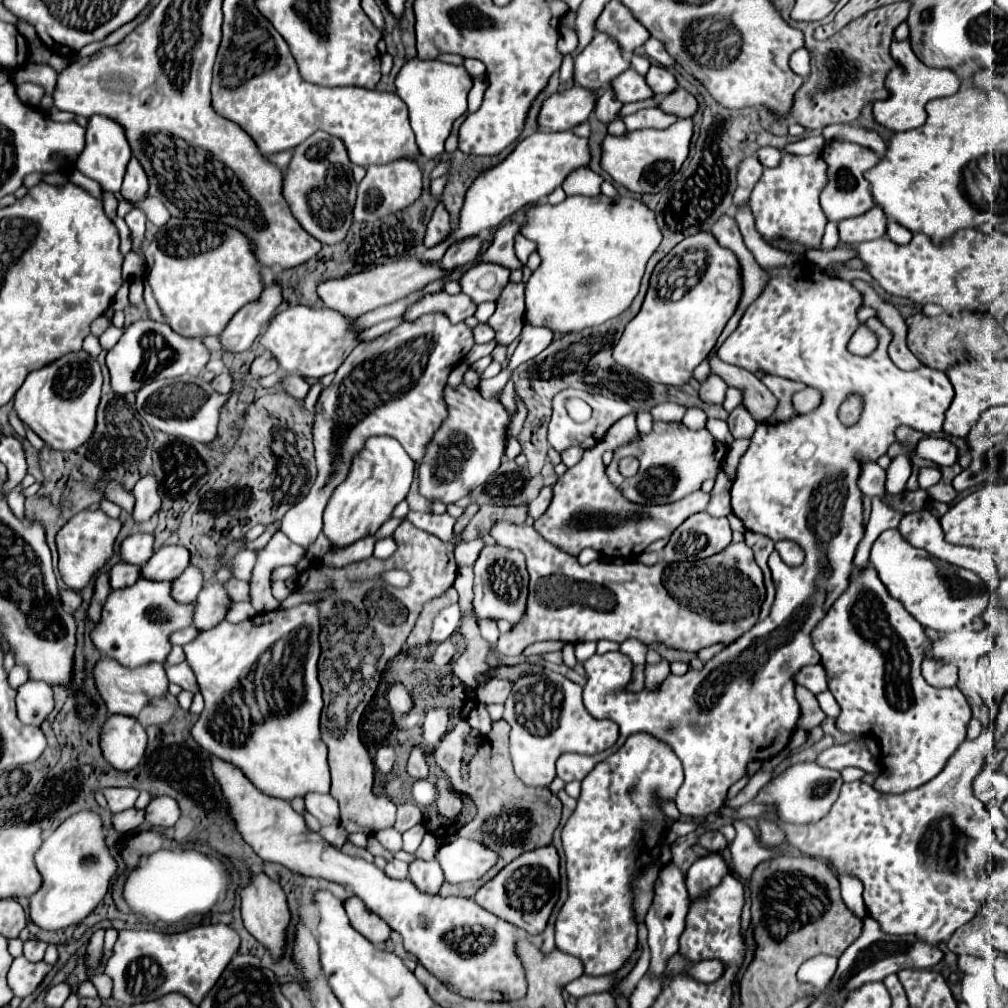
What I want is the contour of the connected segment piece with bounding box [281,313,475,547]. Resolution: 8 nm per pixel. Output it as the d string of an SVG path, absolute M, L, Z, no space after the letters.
M441 313L423 315L413 323L401 323L393 331L369 341L359 343L351 355L345 359L345 363L337 369L335 381L331 387L323 389L317 405L315 405L315 425L313 425L313 443L315 443L315 461L317 461L317 479L309 491L309 495L299 501L295 507L287 511L287 515L281 519L281 531L297 545L309 547L323 527L323 511L327 507L327 501L331 499L331 493L339 483L343 483L343 477L347 477L351 469L351 461L355 459L355 453L363 449L367 437L375 435L387 435L395 437L407 455L421 465L423 457L427 453L429 441L435 437L435 429L447 419L447 405L443 401L443 389L447 385L449 373L465 359L465 355L475 345L473 329L469 325L451 325L449 319Z

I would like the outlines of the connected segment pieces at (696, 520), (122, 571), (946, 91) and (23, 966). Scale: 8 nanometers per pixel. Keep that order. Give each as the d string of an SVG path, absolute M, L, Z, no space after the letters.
M707 511L691 515L671 535L663 549L665 561L695 561L723 551L731 543L727 517L715 519Z
M119 561L113 569L111 569L111 587L113 589L121 589L121 587L129 587L135 585L135 581L139 579L139 567L137 565L127 565L125 561Z
M907 39L895 41L891 45L891 55L897 61L897 67L885 79L885 89L889 91L889 95L885 101L873 103L873 113L875 113L877 123L885 125L887 129L907 131L907 129L915 129L915 127L923 125L923 121L927 117L925 105L931 99L939 99L939 97L957 93L963 85L963 79L957 73L953 73L951 69L929 69L927 65L923 65L911 49L911 41L907 41Z
M17 957L13 959L11 969L7 973L7 985L13 989L15 997L23 999L37 989L37 985L43 981L49 969L51 965L47 965L45 961L31 963L25 957Z

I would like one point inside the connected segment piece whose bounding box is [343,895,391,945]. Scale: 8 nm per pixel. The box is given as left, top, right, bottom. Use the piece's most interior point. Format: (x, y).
(371, 926)

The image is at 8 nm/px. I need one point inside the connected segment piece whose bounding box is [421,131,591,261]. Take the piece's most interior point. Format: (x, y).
(540, 163)

